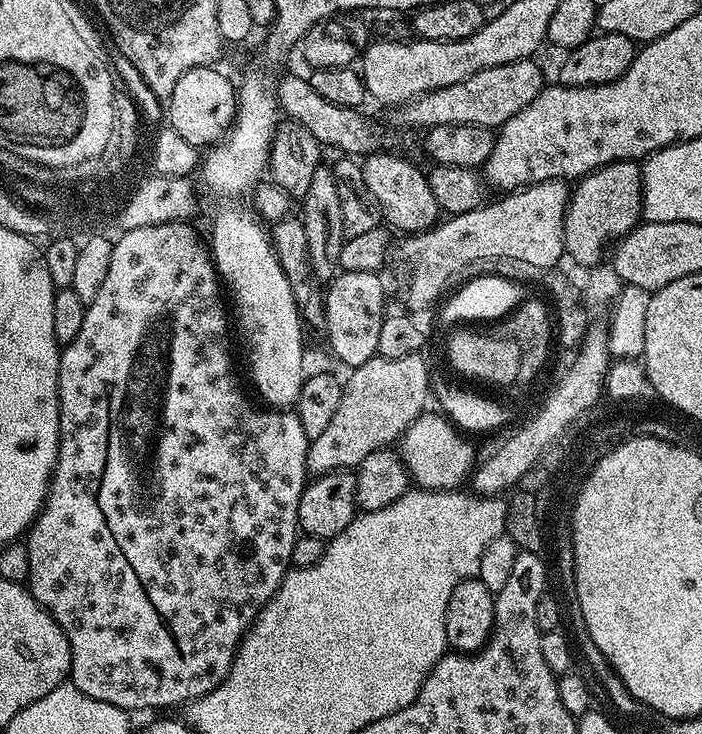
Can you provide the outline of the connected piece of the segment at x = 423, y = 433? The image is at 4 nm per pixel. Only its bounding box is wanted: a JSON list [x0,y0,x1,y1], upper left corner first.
[398,410,476,490]

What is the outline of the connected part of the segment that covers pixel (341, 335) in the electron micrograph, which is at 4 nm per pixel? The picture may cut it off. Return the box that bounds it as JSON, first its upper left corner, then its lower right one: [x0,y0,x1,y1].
[323,271,386,370]

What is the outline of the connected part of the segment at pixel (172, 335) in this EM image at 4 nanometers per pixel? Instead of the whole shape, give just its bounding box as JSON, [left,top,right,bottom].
[26,222,310,714]

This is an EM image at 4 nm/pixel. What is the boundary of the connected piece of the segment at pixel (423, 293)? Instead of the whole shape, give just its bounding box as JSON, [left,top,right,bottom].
[394,180,570,313]

